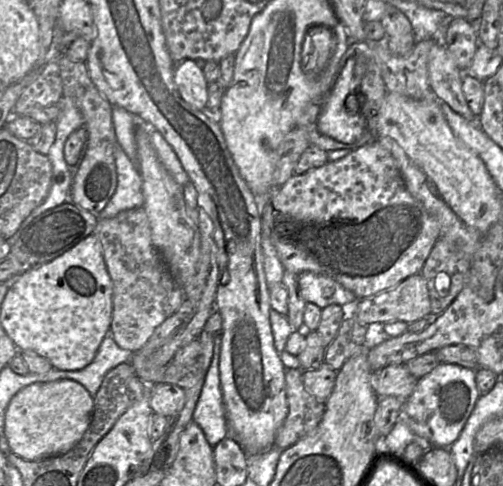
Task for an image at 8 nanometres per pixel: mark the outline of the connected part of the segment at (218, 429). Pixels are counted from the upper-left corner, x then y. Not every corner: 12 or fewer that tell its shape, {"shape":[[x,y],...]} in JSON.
{"shape":[[221,335],[192,415],[212,448],[228,436]]}

